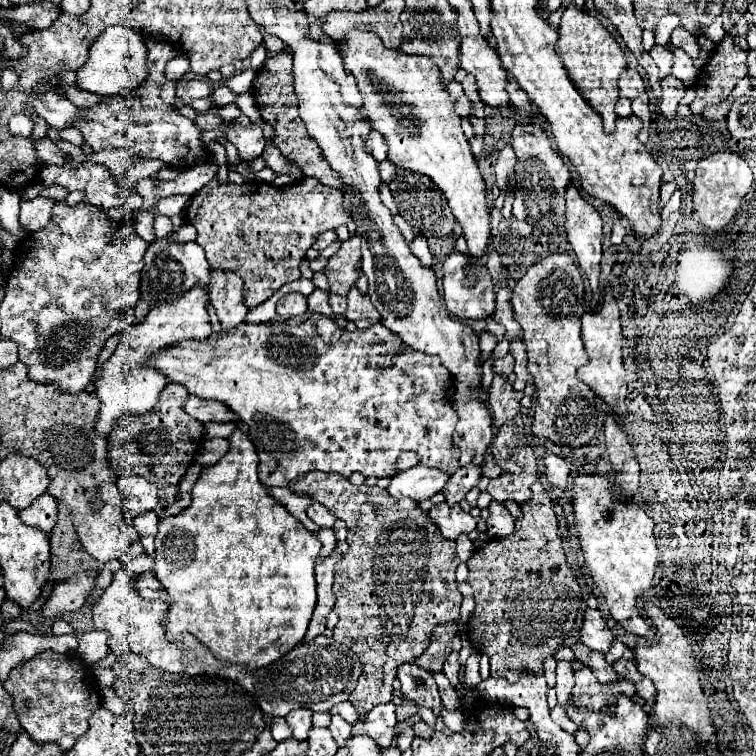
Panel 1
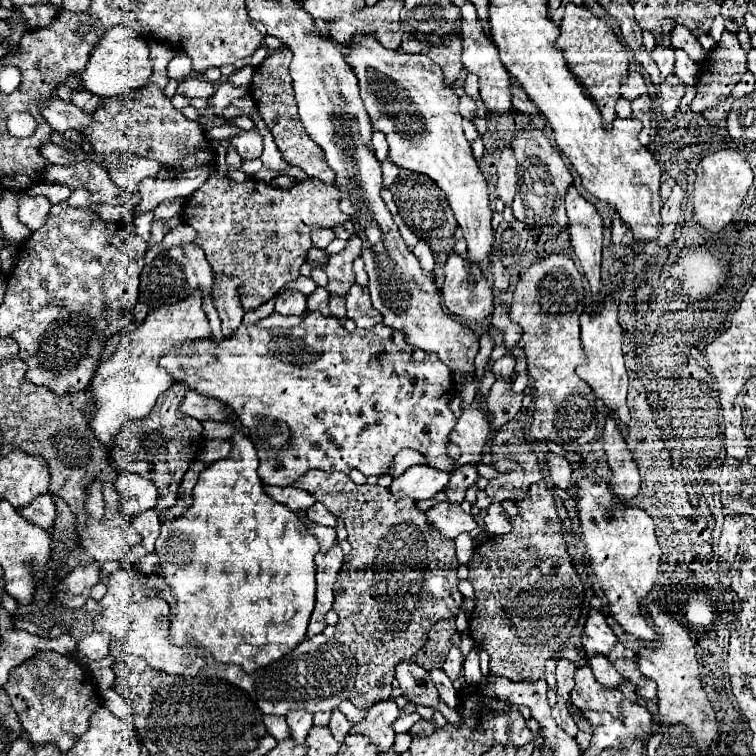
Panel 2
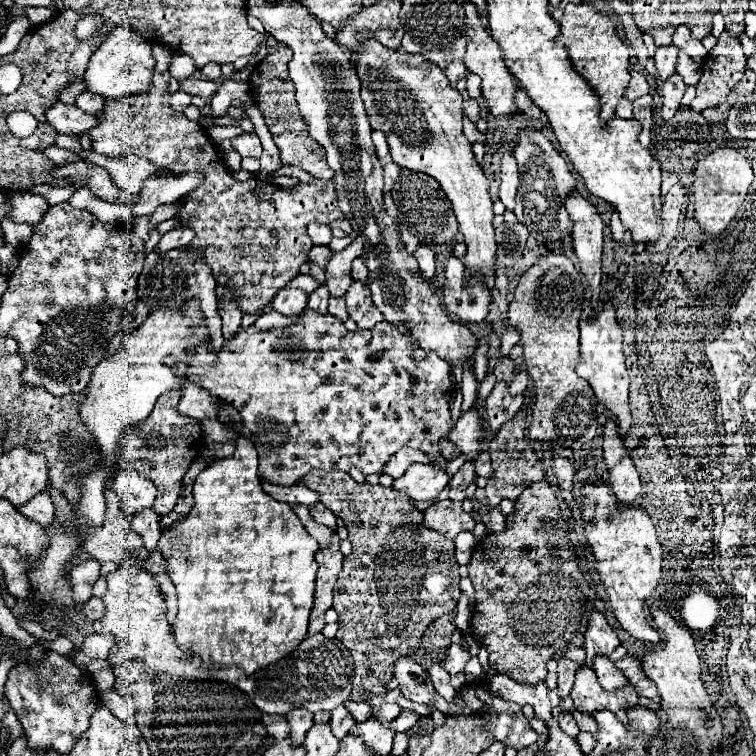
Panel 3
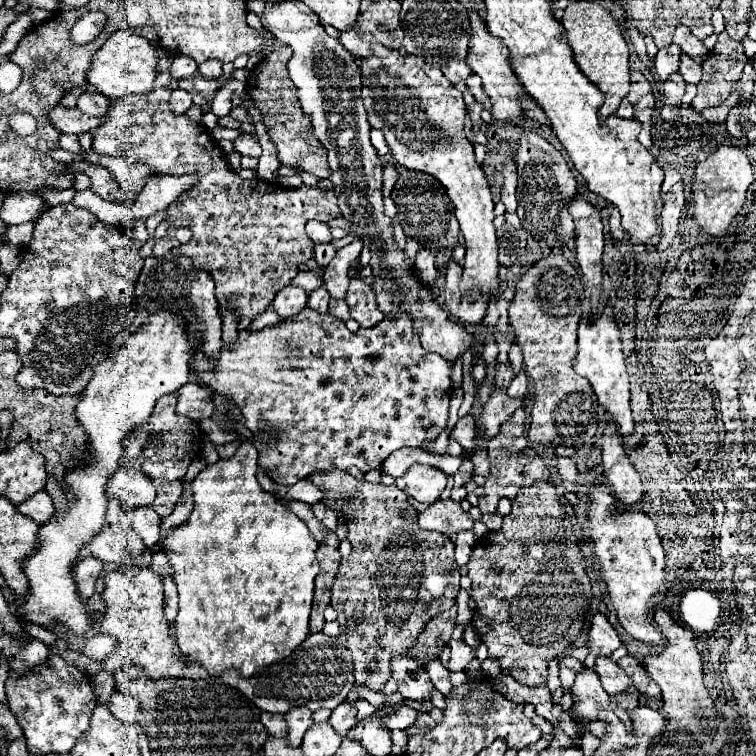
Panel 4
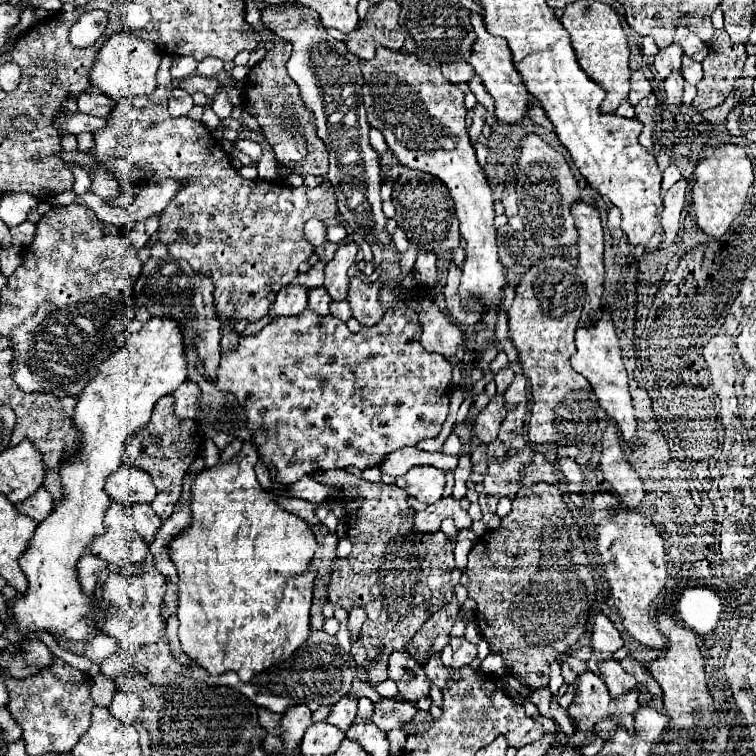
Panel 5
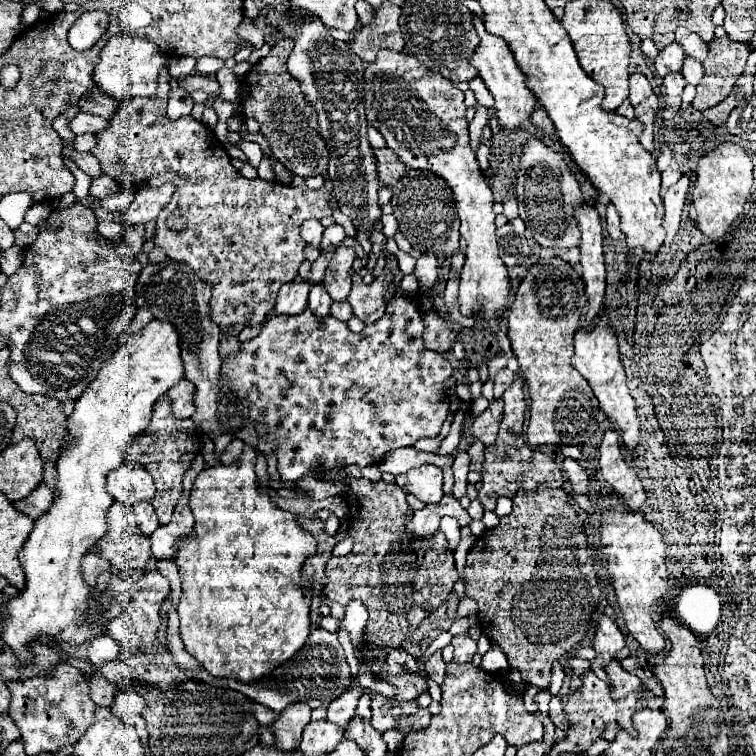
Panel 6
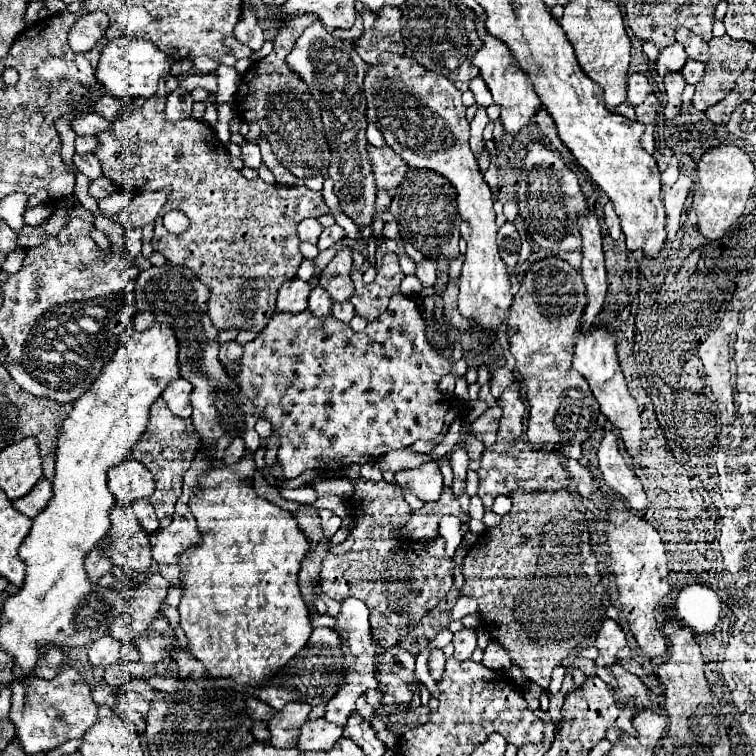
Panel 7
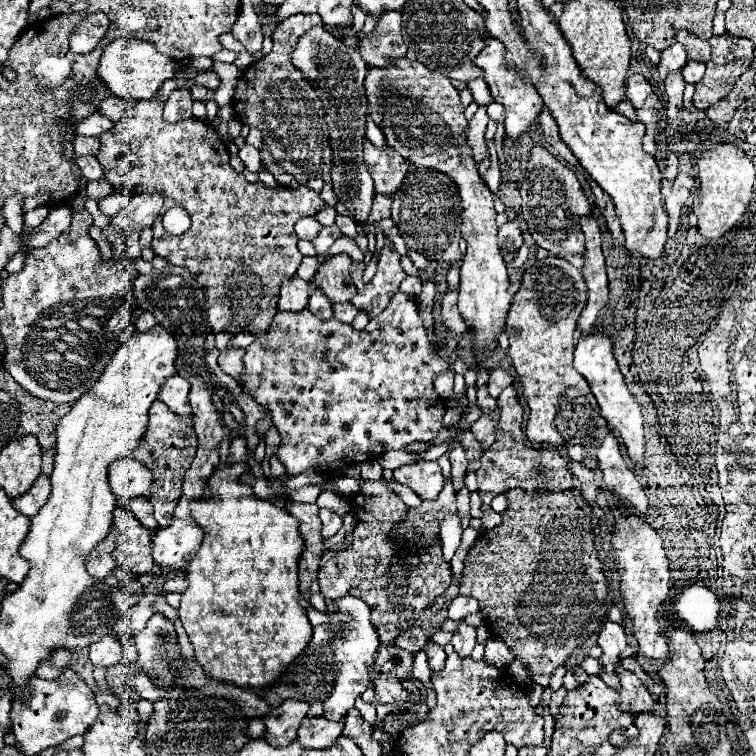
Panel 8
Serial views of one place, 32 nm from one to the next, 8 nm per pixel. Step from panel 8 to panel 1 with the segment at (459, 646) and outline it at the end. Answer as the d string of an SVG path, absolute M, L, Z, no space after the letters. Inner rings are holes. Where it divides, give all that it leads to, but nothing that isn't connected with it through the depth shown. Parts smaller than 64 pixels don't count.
M450 654L448 658L446 658L446 662L444 662L444 674L446 674L446 678L450 680L450 686L452 688L456 688L458 686L458 670L460 670L460 664L458 664L458 654Z

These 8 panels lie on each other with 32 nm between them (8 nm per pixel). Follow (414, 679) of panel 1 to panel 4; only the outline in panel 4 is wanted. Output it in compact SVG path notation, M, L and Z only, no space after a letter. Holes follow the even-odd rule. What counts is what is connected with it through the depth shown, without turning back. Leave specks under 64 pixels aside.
M410 656L392 660L392 678L398 680L398 690L404 698L416 702L430 700L434 686L426 670Z

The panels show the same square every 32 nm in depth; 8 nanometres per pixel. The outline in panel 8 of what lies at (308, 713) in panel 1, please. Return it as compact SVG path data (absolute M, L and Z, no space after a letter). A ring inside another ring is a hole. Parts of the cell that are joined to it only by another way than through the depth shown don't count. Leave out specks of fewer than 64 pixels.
M288 700L284 706L272 708L264 718L266 724L266 742L272 746L288 746L298 738L298 728L306 718L310 704L300 700Z

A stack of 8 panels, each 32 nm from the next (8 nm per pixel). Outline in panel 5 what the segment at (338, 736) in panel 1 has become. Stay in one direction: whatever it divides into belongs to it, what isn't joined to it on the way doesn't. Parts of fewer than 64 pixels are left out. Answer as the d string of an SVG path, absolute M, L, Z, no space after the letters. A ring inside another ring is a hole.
M344 696L336 706L332 706L330 716L328 716L328 722L334 724L338 730L346 732L354 724L354 718L356 718L356 702L358 702L356 698Z

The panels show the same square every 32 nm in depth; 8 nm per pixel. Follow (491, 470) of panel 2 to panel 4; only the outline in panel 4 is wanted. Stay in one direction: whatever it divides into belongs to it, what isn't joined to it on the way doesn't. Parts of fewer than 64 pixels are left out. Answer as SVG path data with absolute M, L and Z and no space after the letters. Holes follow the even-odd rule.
M476 450L476 456L472 458L474 462L474 472L480 476L490 474L490 464L488 464L488 452L486 450Z

